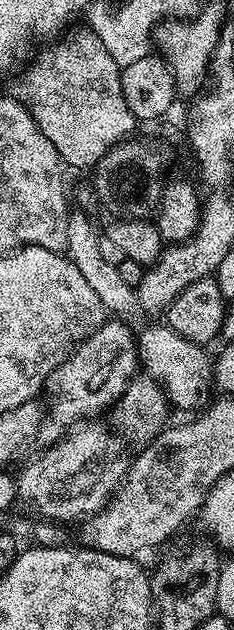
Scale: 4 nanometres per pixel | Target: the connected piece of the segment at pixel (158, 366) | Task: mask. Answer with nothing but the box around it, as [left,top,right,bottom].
[137,324,213,410]

